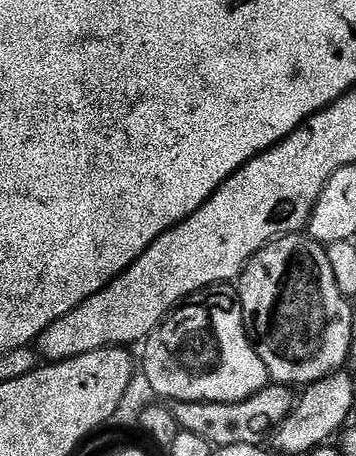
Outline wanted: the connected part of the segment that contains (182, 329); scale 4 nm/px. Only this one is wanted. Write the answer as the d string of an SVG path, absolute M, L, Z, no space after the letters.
M222 284L220 286L210 286L209 289L201 291L199 294L192 294L190 298L181 303L143 343L145 349L145 378L149 381L149 386L158 394L158 399L172 400L173 402L238 402L247 400L255 396L264 386L270 385L271 379L263 360L259 356L257 347L253 345L253 340L249 333L245 331L245 321L243 320L243 308L241 300L237 296L237 287L233 284Z

